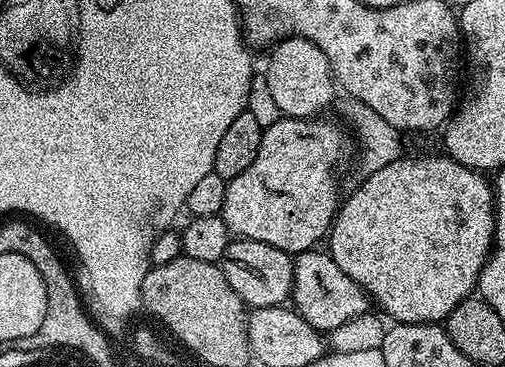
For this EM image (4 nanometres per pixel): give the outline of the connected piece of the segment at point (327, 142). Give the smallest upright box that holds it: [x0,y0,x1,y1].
[222,118,353,254]

